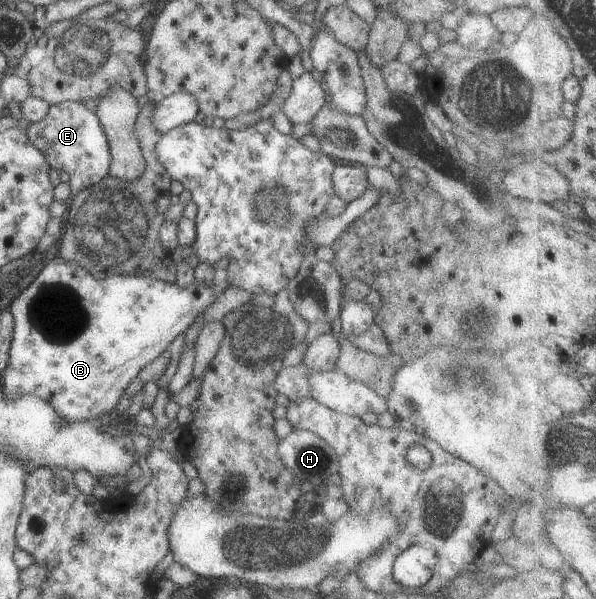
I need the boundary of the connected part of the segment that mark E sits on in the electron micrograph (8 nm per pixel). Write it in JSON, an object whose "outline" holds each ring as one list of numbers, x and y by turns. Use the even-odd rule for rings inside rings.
{"outline":[[60,102,49,105,45,117,27,127,26,137,44,156,50,168,69,176,70,197,100,183,108,175,110,152,106,136,94,112,84,104]]}

